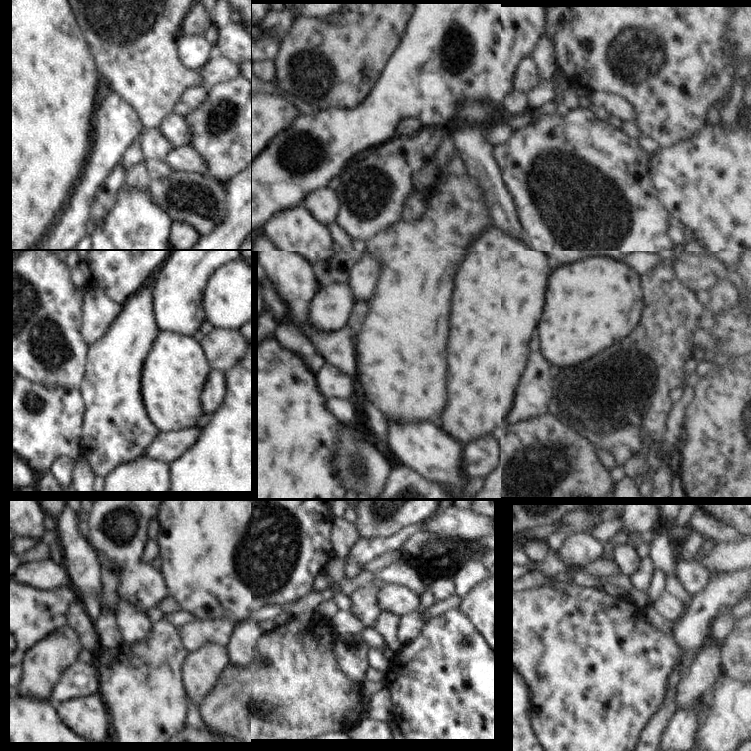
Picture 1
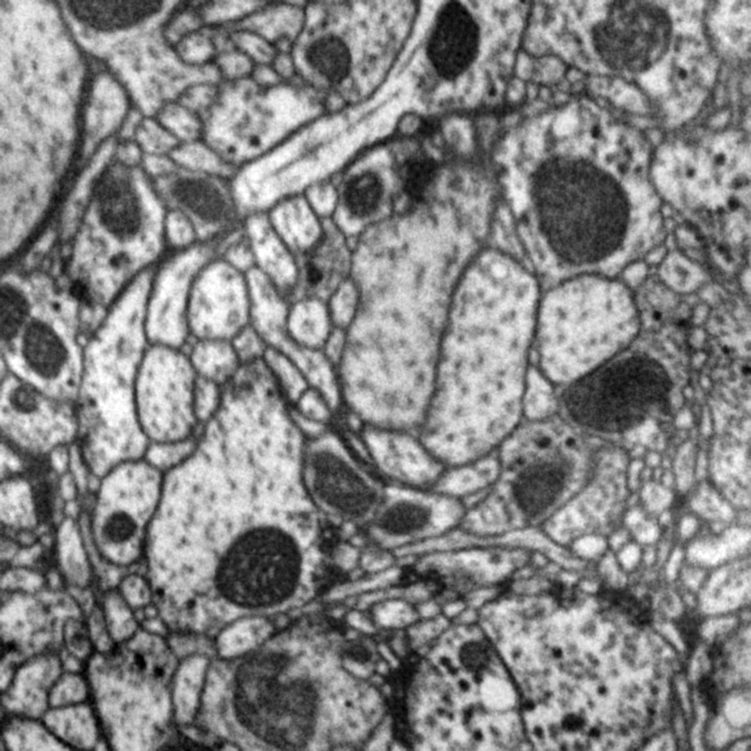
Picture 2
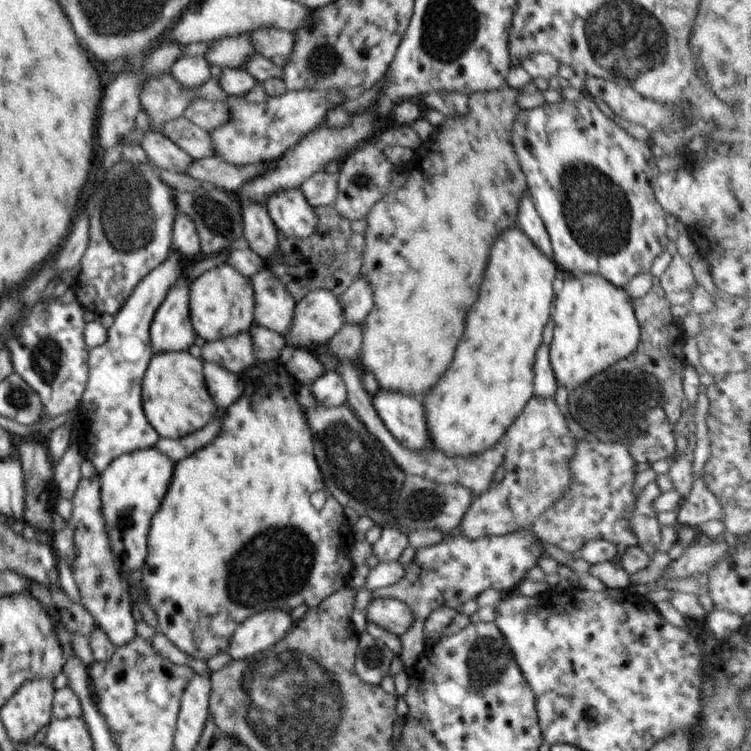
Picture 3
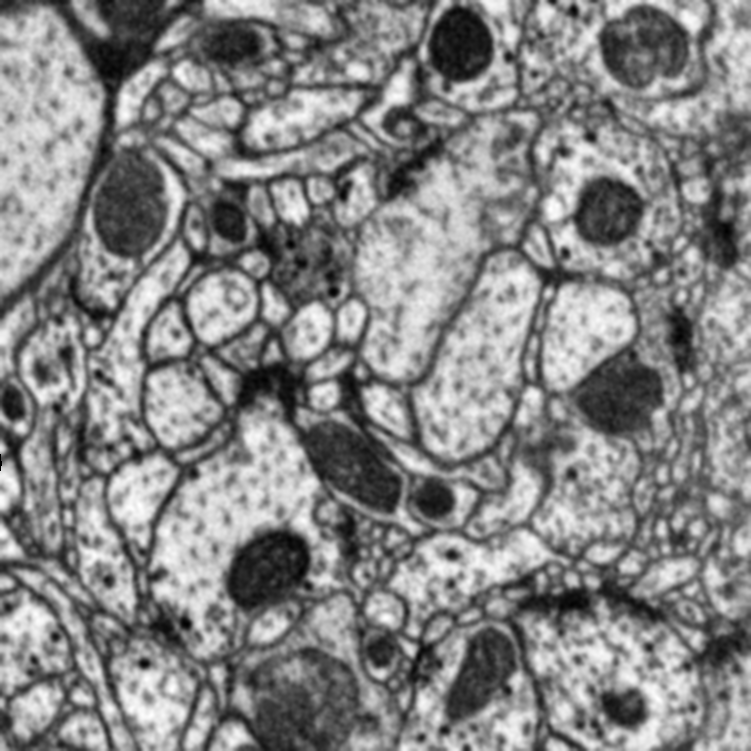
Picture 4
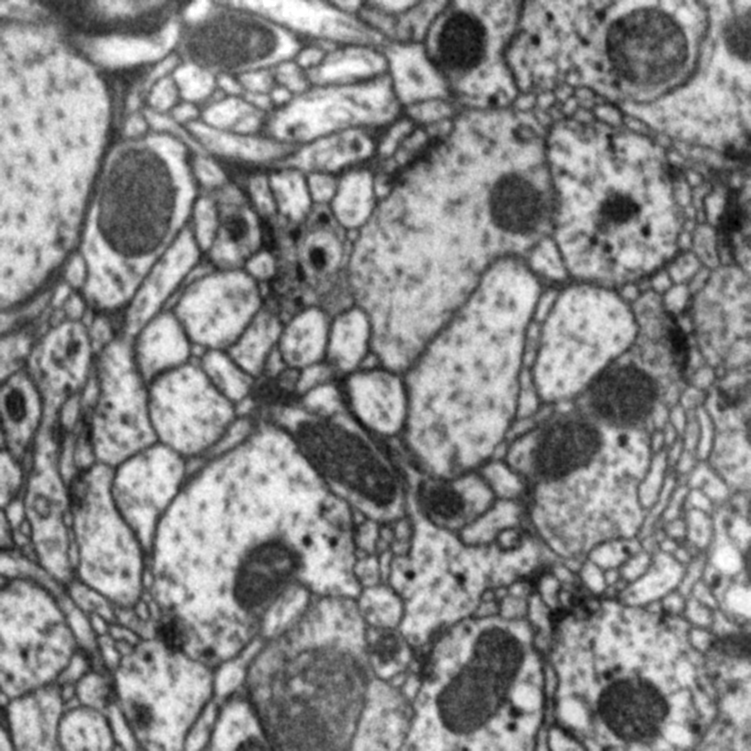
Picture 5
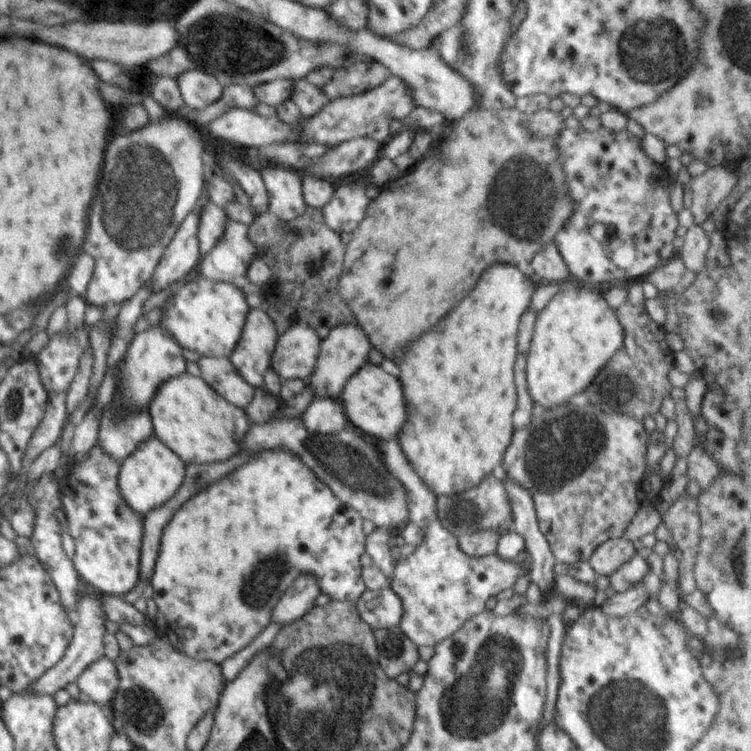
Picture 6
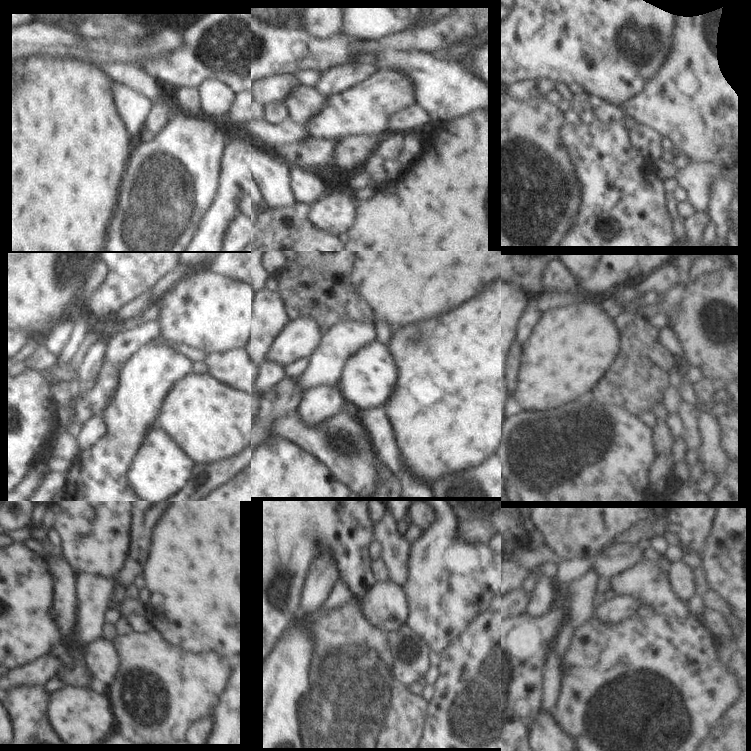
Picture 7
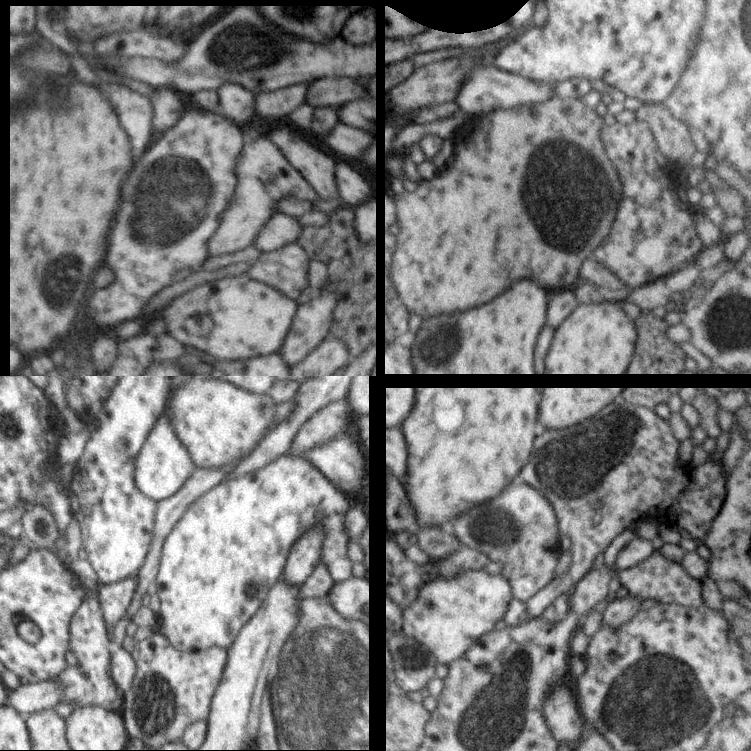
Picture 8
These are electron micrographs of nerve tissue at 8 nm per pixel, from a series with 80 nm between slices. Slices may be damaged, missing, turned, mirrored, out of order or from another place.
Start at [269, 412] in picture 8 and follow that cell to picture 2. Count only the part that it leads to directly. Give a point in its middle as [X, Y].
[165, 396]

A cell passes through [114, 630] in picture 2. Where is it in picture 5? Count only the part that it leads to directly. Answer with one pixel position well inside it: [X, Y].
[112, 564]

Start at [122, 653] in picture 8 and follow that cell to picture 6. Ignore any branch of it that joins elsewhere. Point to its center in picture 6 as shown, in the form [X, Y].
[100, 682]

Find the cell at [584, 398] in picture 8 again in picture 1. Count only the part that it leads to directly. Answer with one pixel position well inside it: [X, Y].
[592, 304]

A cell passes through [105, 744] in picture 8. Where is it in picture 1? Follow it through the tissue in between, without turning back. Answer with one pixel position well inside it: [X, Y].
[87, 717]

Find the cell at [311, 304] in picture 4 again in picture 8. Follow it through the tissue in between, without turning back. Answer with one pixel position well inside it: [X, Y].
[330, 357]

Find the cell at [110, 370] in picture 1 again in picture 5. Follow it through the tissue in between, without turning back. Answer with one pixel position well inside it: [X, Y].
[120, 427]

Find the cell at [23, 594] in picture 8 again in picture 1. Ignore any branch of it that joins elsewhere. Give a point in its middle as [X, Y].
[30, 614]

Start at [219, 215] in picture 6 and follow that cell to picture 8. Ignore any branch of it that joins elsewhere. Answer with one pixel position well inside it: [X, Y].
[283, 230]

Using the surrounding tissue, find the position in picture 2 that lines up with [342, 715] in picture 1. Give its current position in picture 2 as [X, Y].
[342, 720]

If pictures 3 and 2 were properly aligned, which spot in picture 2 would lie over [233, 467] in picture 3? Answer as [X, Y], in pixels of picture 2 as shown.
[220, 479]

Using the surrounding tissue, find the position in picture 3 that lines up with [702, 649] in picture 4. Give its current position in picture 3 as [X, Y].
[709, 645]

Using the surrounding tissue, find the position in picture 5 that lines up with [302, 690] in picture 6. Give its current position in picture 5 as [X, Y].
[304, 693]

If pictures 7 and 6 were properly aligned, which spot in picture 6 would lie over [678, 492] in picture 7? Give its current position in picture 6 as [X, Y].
[675, 486]

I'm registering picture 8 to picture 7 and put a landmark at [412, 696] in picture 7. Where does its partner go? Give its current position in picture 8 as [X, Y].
[407, 703]

